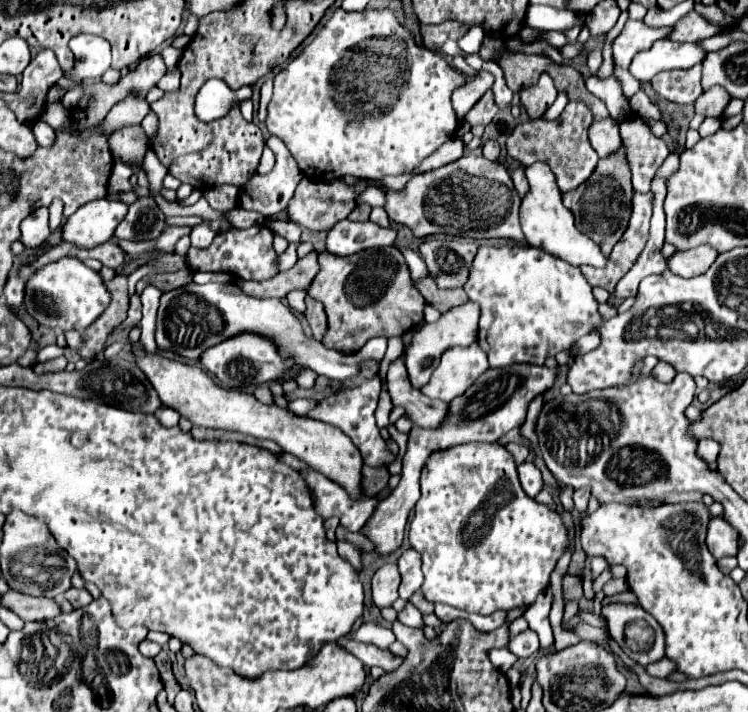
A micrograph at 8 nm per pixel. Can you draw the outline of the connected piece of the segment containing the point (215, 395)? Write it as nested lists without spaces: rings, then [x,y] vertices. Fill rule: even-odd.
[[[146,353],[144,357],[136,357],[136,365],[154,385],[156,393],[160,395],[162,405],[176,409],[182,417],[190,419],[194,425],[210,427],[210,429],[230,429],[230,431],[240,431],[240,433],[260,437],[260,439],[272,439],[286,453],[296,455],[318,473],[342,485],[352,499],[364,497],[362,487],[360,487],[362,457],[358,449],[354,449],[354,443],[350,441],[350,437],[346,437],[340,429],[334,429],[334,425],[326,425],[322,421],[314,421],[308,417],[296,417],[288,413],[286,409],[280,409],[278,405],[260,403],[250,393],[224,389],[204,369],[166,359],[158,353]]]

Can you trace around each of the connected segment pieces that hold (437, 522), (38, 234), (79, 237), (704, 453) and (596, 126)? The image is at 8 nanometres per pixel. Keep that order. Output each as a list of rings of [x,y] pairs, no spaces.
[[[466,443],[466,445],[458,445],[452,447],[448,451],[436,451],[430,455],[430,459],[426,461],[424,469],[422,469],[422,477],[420,477],[420,489],[422,489],[422,497],[416,503],[414,509],[414,519],[410,523],[410,545],[422,555],[422,571],[424,571],[424,597],[432,603],[446,603],[452,605],[456,609],[468,611],[468,613],[480,613],[480,615],[490,615],[498,609],[502,611],[510,611],[512,607],[520,607],[520,605],[532,605],[536,595],[548,587],[550,581],[550,573],[558,561],[558,557],[564,553],[564,549],[568,547],[568,531],[560,519],[560,515],[556,511],[550,511],[546,505],[536,503],[534,499],[530,499],[518,481],[518,473],[516,473],[516,463],[514,457],[506,451],[504,445],[500,443]]]
[[[40,207],[34,213],[30,213],[22,221],[20,231],[22,231],[20,241],[24,243],[24,247],[40,247],[48,239],[48,235],[50,235],[50,229],[48,229],[48,209]]]
[[[96,199],[82,205],[62,227],[66,241],[80,249],[92,249],[112,239],[114,229],[126,215],[128,205],[112,199]]]
[[[702,439],[702,441],[698,443],[698,455],[700,455],[704,461],[708,461],[708,463],[716,461],[718,453],[720,453],[720,445],[718,445],[716,441],[712,441],[712,439]]]
[[[612,117],[602,119],[598,123],[592,123],[588,135],[590,135],[590,143],[592,143],[592,147],[600,159],[604,159],[604,157],[608,157],[620,149],[618,121],[614,121]]]

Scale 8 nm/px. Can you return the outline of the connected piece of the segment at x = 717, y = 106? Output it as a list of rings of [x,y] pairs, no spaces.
[[[716,85],[716,87],[704,91],[698,97],[696,103],[694,103],[694,107],[696,107],[696,113],[700,113],[702,117],[720,117],[724,113],[726,105],[730,103],[730,99],[732,97],[726,93],[726,89],[722,89],[722,87]]]

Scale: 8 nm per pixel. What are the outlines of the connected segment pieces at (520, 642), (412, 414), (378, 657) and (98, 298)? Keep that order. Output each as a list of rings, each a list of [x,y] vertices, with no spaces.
[[[526,629],[520,635],[516,635],[516,637],[510,639],[508,649],[516,657],[520,657],[520,659],[528,659],[530,655],[534,655],[534,653],[540,651],[540,647],[538,647],[538,635],[532,629]]]
[[[398,357],[390,363],[388,367],[388,393],[392,399],[394,407],[404,407],[406,409],[406,417],[418,425],[418,427],[428,427],[428,429],[436,429],[442,419],[448,413],[446,403],[436,401],[436,399],[428,399],[426,395],[422,395],[420,391],[416,391],[406,375],[406,367],[404,367],[404,357]]]
[[[342,641],[342,647],[346,647],[354,657],[364,661],[364,665],[370,667],[382,667],[384,671],[392,671],[402,663],[402,657],[392,655],[388,649],[378,649],[376,645],[356,643],[356,641]]]
[[[64,257],[60,261],[44,265],[26,281],[24,309],[44,327],[52,329],[76,329],[84,331],[90,323],[94,323],[110,303],[110,293],[102,283],[100,273],[88,269],[76,257]]]

